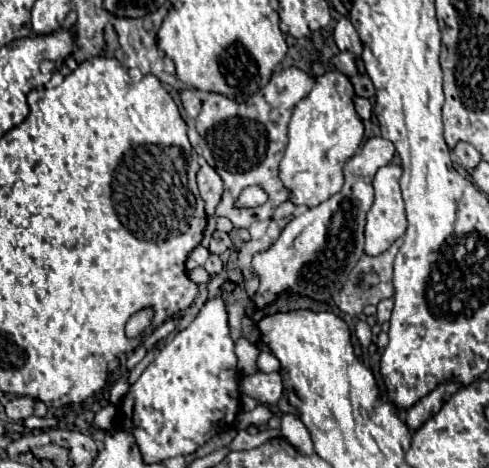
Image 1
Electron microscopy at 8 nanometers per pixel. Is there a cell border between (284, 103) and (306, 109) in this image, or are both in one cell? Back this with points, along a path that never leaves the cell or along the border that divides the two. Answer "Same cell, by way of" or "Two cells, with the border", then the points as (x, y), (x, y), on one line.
Two cells, with the border (284, 186), (278, 177), (278, 173), (280, 161), (284, 158), (284, 153), (289, 143), (288, 131), (291, 116), (295, 106), (314, 88), (315, 77)

